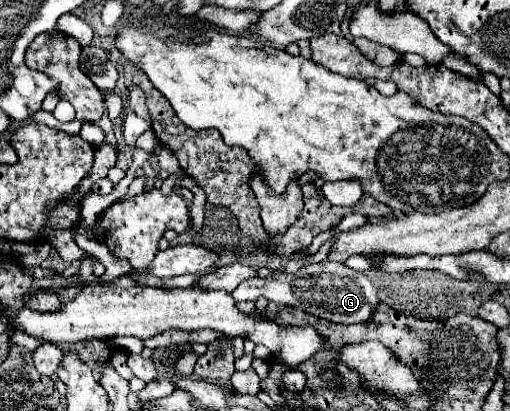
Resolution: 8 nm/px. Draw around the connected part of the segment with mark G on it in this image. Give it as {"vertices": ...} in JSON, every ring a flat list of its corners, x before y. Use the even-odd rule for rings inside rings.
{"vertices":[[313,263,297,273,271,273,263,279,247,279,243,281,235,291,233,297,237,301,257,301,259,297,265,297,269,301,275,301,279,305,291,305,297,307,309,315,315,315,319,319,335,321,335,323,365,323,371,319,371,311,377,307,377,291,367,279,367,275,353,271,345,267,343,263]]}

